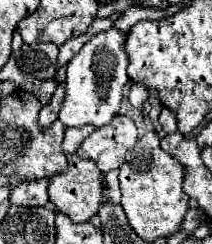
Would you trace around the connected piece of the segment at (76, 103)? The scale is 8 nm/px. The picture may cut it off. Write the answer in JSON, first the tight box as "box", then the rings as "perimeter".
{"box":[59,28,127,128],"perimeter":[[[111,28],[93,36],[67,64],[67,80],[65,80],[65,98],[59,110],[59,120],[65,126],[95,126],[101,128],[109,124],[113,116],[119,112],[121,92],[127,78],[127,54],[123,50],[125,36]]]}

